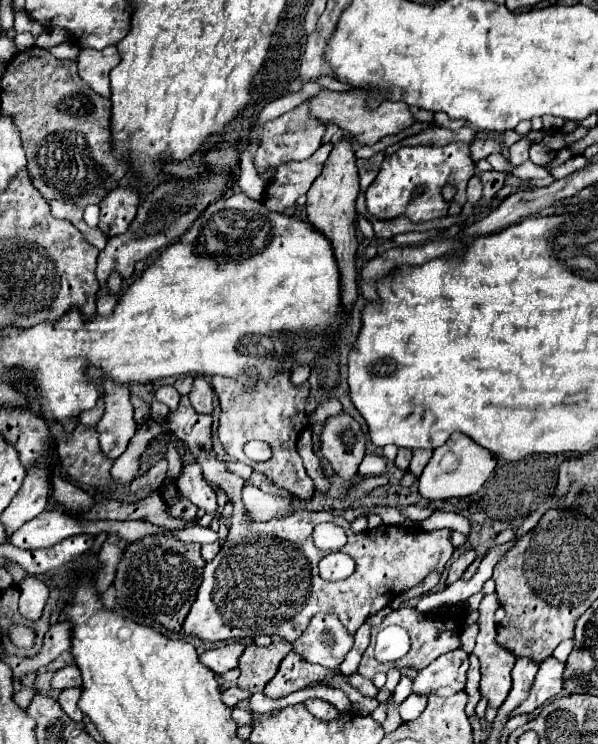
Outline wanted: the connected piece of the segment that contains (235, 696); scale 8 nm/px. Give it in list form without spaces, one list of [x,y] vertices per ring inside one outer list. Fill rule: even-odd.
[[[232,686],[232,688],[228,688],[228,690],[222,692],[222,700],[224,700],[224,704],[228,704],[230,708],[234,708],[240,700],[248,700],[250,696],[252,696],[250,692],[246,692],[246,690],[238,688],[238,686]]]

